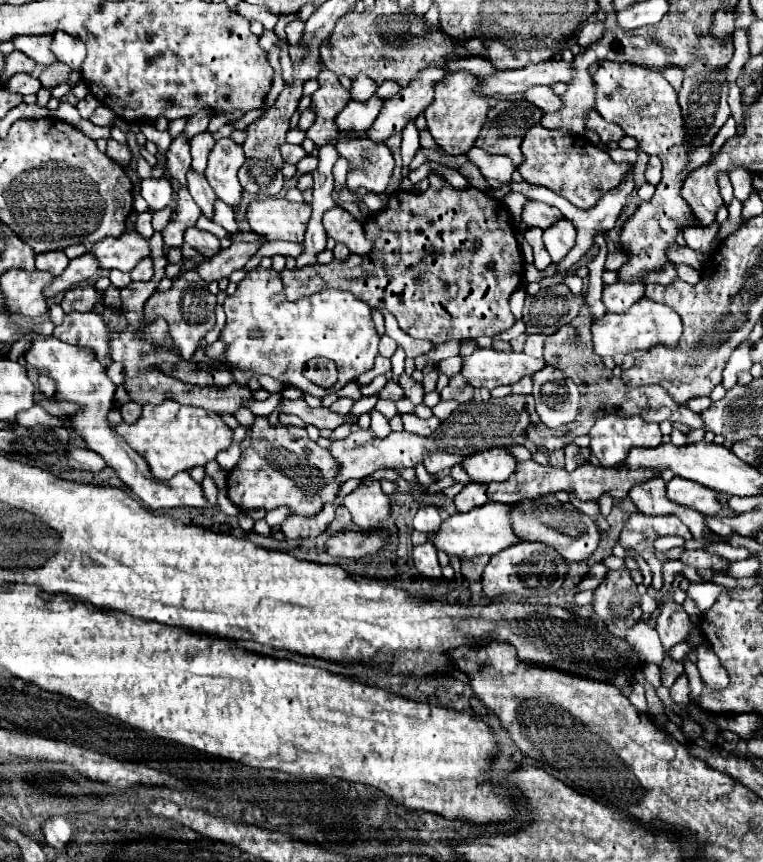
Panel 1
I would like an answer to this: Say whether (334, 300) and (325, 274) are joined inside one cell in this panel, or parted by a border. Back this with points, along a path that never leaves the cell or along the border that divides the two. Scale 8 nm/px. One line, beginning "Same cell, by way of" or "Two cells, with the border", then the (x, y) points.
Two cells, with the border (280, 273), (285, 297), (290, 302), (295, 302), (325, 289), (333, 288), (354, 293), (373, 310)

